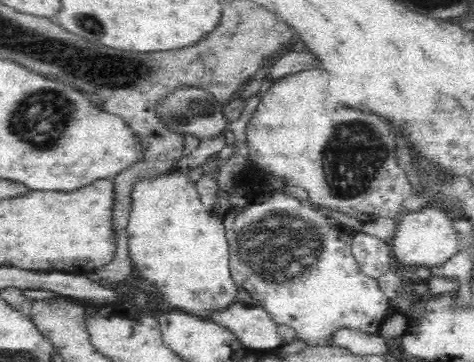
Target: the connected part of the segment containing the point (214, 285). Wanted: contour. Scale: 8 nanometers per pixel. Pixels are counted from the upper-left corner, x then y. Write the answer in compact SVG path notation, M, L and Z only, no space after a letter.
M171 169L135 182L126 228L128 254L141 277L163 295L173 310L207 317L242 297L230 276L225 227L203 204L196 182L190 182L187 175Z

